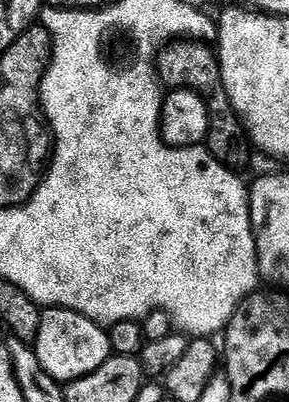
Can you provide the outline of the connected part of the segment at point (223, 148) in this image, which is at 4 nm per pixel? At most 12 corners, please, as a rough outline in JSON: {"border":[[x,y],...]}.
{"border":[[200,41],[156,56],[166,88],[196,91],[209,106],[208,151],[225,167],[251,159],[221,61]]}

